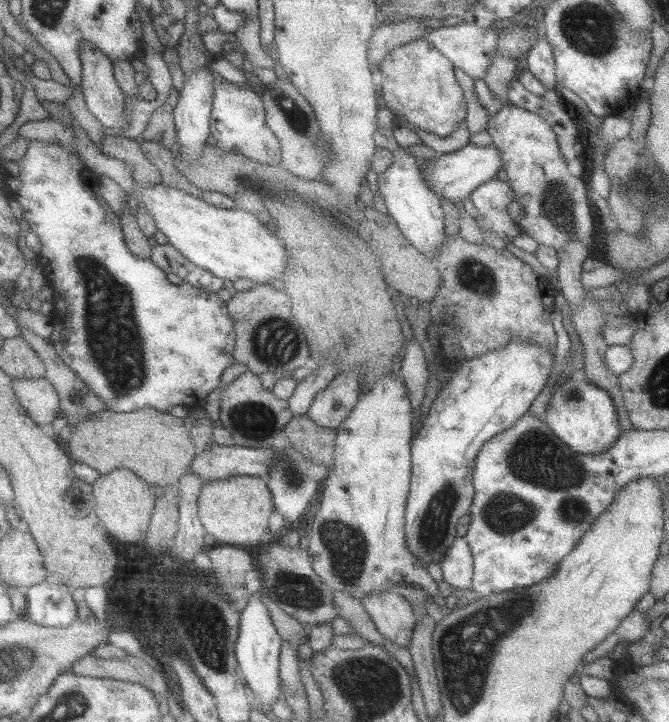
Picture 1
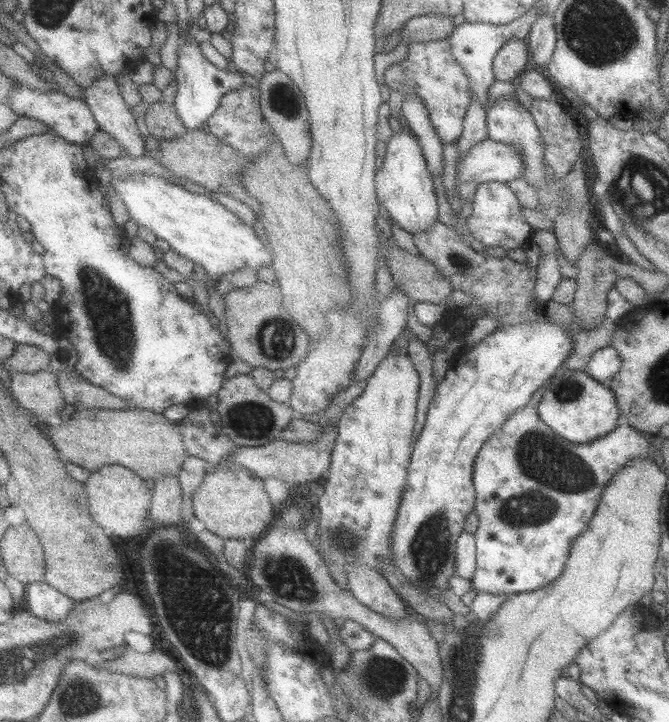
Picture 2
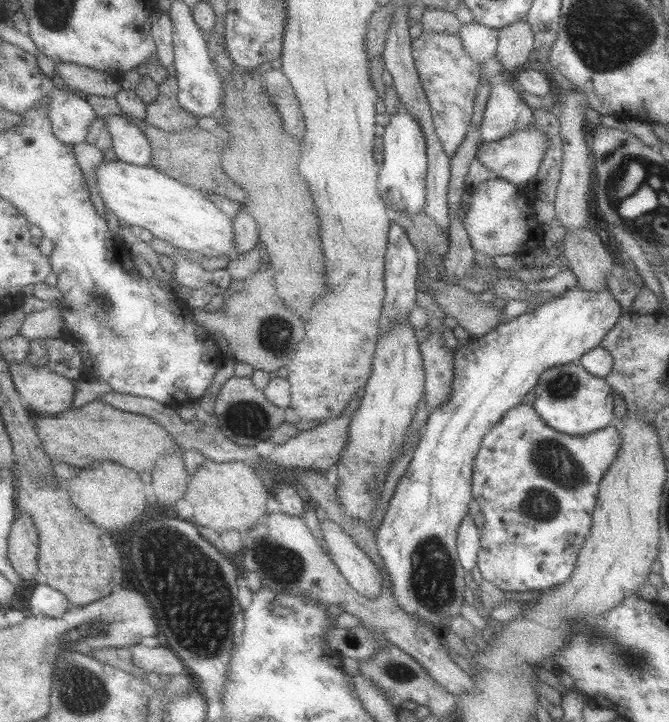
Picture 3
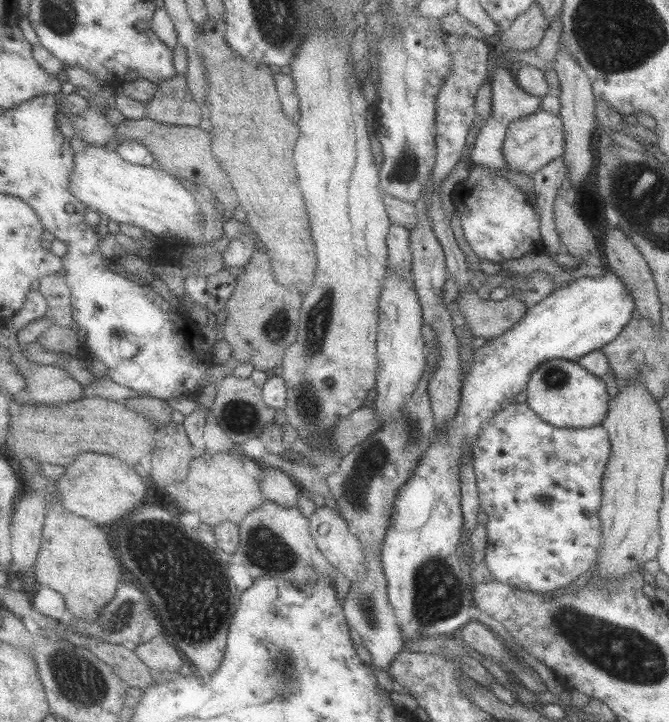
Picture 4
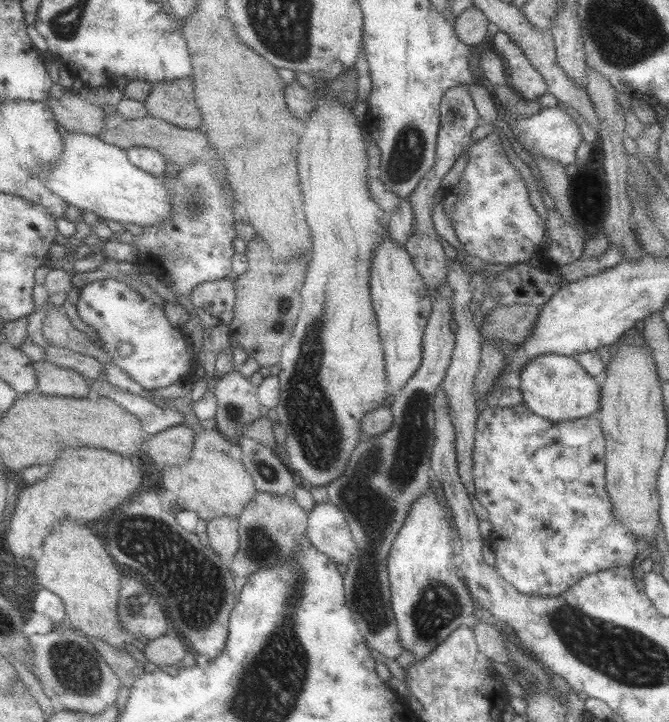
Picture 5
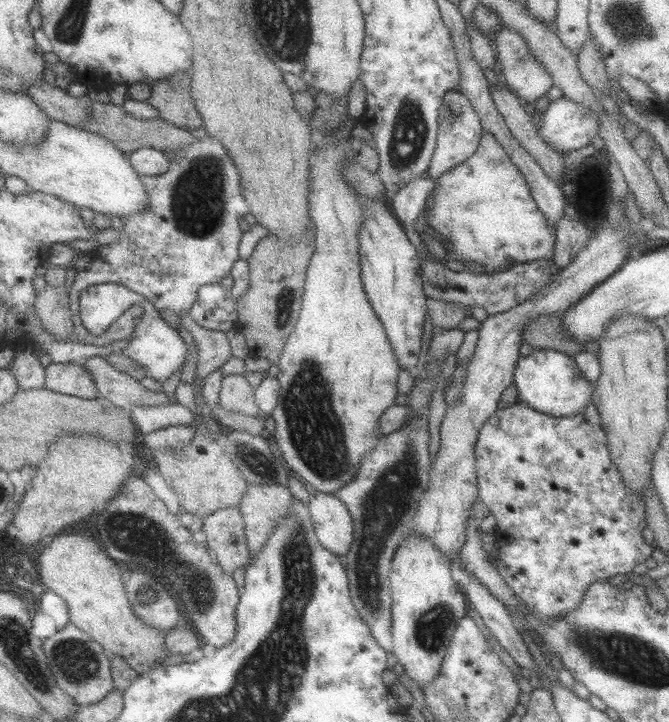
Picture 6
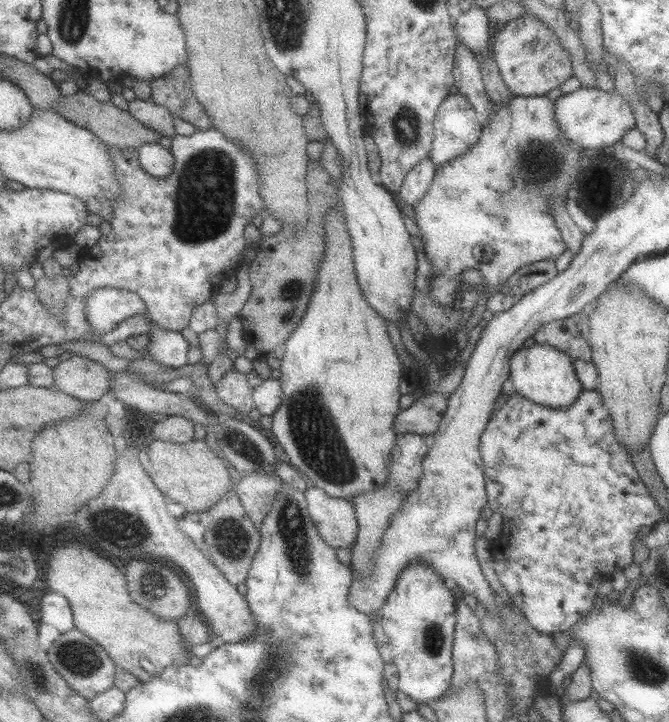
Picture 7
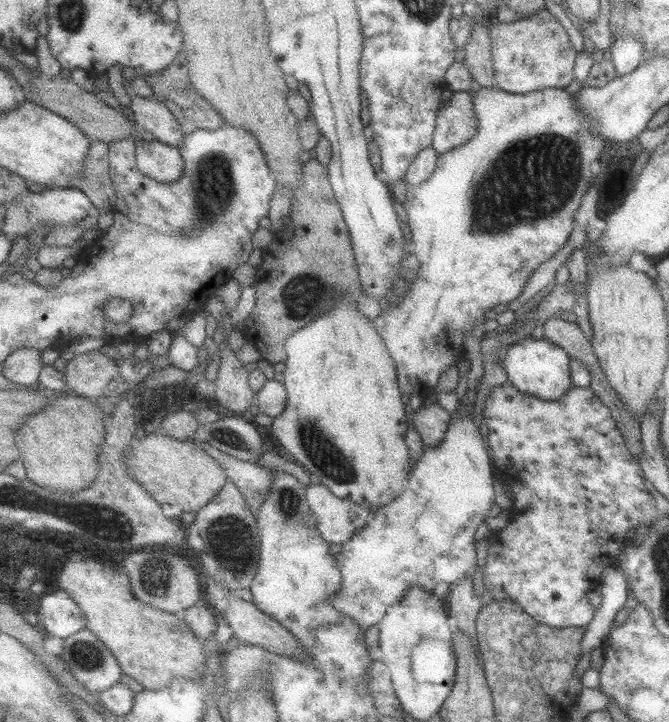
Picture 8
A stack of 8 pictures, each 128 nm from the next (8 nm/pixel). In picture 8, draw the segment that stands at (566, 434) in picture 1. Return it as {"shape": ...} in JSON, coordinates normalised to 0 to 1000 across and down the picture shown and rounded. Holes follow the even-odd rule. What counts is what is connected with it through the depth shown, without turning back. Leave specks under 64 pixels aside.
{"shape":[[[783,467],[756,486],[753,492],[753,508],[761,526],[777,542],[803,551],[833,554],[848,544],[857,530],[852,521],[852,492],[836,478],[810,468],[806,471]]]}

